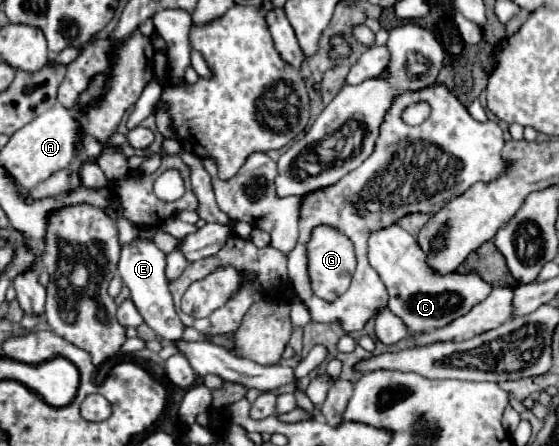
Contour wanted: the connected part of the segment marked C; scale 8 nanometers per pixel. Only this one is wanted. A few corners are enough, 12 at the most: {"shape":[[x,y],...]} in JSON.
{"shape":[[399,224],[371,234],[369,264],[411,332],[483,302],[477,272],[439,274]]}

